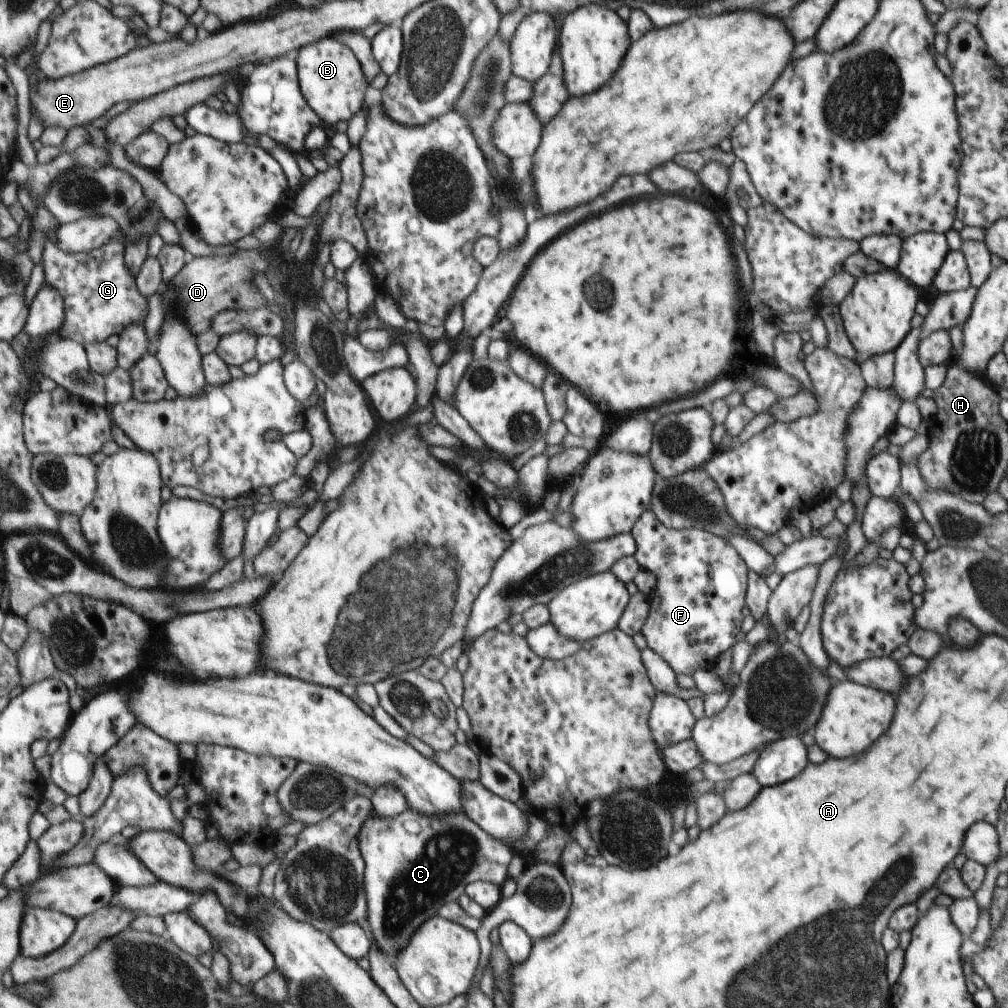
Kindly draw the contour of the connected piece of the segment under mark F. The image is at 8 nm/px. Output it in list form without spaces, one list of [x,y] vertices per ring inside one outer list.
[[[646,510],[629,532],[637,544],[634,557],[641,569],[648,570],[656,578],[655,590],[647,597],[649,612],[640,633],[646,647],[658,654],[676,675],[689,675],[697,668],[697,660],[717,660],[735,642],[735,634],[741,624],[741,608],[746,600],[749,570],[743,559],[725,541],[703,529],[672,529],[663,526],[652,510]]]

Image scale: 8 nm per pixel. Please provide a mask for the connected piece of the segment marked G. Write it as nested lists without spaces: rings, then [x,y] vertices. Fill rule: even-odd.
[[[121,232],[105,246],[79,254],[68,253],[55,243],[47,242],[43,258],[45,283],[59,289],[64,298],[66,322],[60,332],[63,338],[87,346],[103,342],[113,334],[121,336],[131,325],[147,320],[149,304],[126,265],[125,246]]]

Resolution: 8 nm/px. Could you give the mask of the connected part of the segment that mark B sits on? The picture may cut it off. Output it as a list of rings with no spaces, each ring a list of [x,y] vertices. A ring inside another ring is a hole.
[[[329,36],[304,46],[295,54],[298,62],[300,85],[307,99],[307,102],[315,109],[315,112],[323,119],[325,126],[335,126],[339,122],[346,120],[349,122],[357,113],[364,109],[365,94],[371,84],[368,82],[367,75],[362,67],[362,62],[358,55],[351,50],[345,43],[333,39]]]

